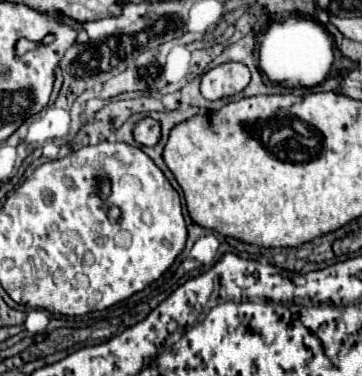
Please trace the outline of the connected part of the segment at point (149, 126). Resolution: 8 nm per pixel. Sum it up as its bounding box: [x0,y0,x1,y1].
[132,117,160,145]

